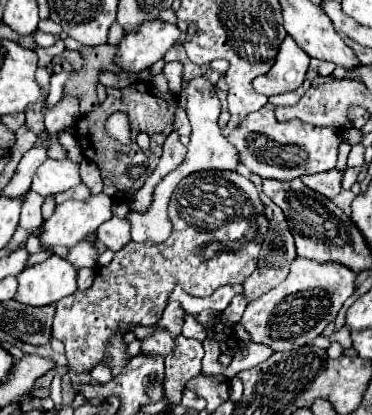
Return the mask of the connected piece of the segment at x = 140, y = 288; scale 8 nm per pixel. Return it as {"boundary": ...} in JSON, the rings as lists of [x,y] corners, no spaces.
{"boundary":[[[194,172],[186,176],[170,198],[172,234],[164,244],[138,244],[124,246],[114,254],[112,262],[96,270],[94,282],[86,292],[74,294],[56,302],[56,316],[52,324],[52,336],[66,348],[68,370],[74,374],[90,372],[106,348],[106,340],[126,326],[154,326],[168,304],[168,296],[180,286],[190,296],[210,296],[216,288],[226,284],[242,284],[254,270],[260,254],[260,242],[268,232],[268,218],[264,216],[264,204],[258,198],[254,184],[238,172]]]}

